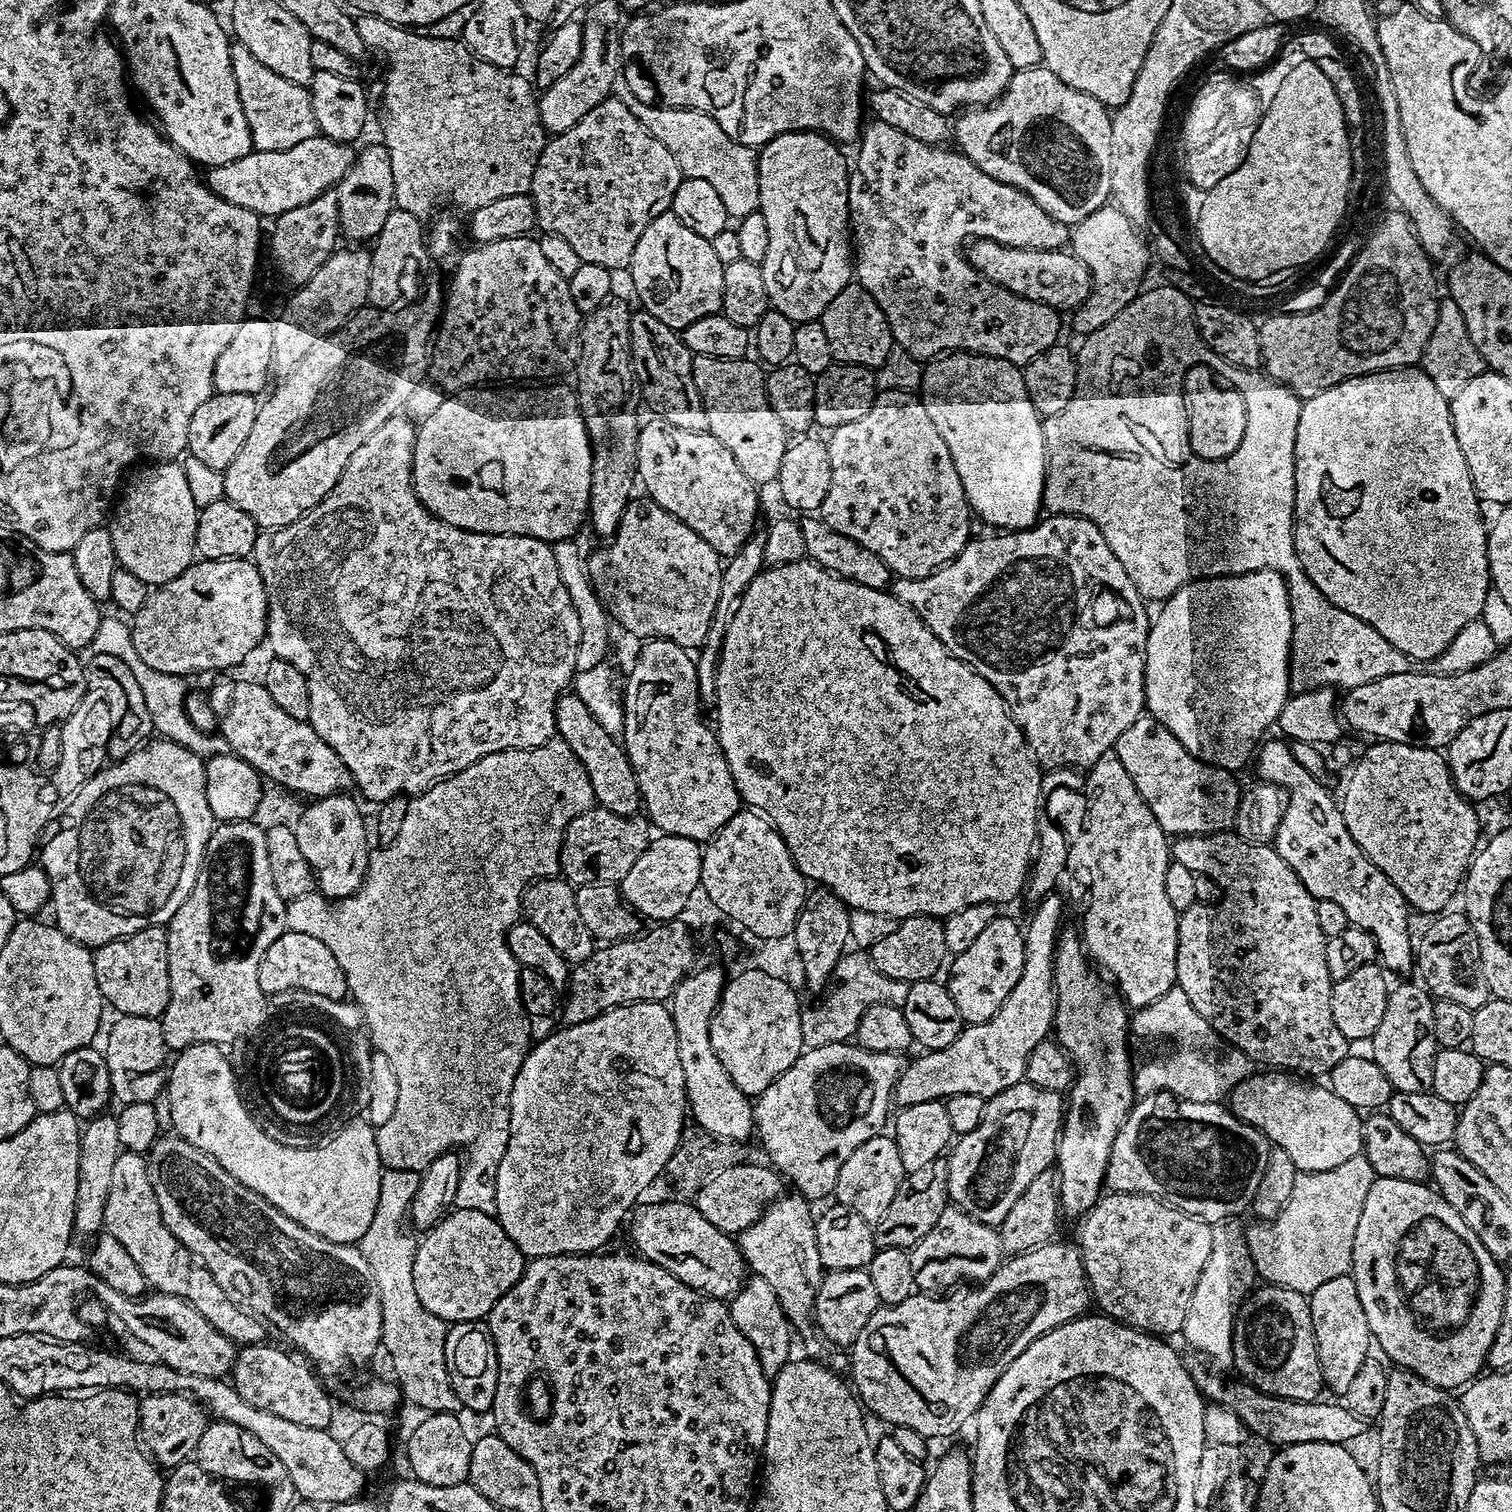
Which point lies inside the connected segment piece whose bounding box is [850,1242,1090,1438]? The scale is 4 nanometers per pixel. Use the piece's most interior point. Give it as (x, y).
(927, 1364)

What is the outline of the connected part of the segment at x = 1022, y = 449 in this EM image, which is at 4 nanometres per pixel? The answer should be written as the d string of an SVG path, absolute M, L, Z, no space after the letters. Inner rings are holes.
M949 351L939 358L933 359L923 369L922 399L930 414L930 422L938 426L938 434L942 434L942 442L950 450L950 458L954 458L954 470L958 470L958 478L962 478L962 490L968 499L968 507L976 512L988 524L993 524L996 530L1027 529L1036 524L1042 512L1044 503L1044 425L1039 412L1034 410L1034 402L1030 402L1023 371L1016 365L998 357L976 355L975 352Z

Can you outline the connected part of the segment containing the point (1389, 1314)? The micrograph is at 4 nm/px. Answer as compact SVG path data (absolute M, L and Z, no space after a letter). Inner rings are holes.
M1377 1176L1370 1186L1370 1194L1366 1194L1366 1202L1362 1202L1362 1218L1358 1218L1358 1230L1354 1230L1354 1246L1352 1247L1351 1278L1357 1284L1359 1301L1362 1302L1362 1309L1366 1314L1366 1321L1369 1323L1369 1330L1372 1333L1373 1341L1393 1360L1397 1369L1405 1372L1412 1372L1419 1380L1425 1380L1436 1388L1445 1390L1463 1389L1469 1382L1477 1379L1485 1367L1488 1351L1498 1334L1498 1326L1504 1309L1504 1282L1506 1273L1498 1261L1478 1242L1478 1234L1462 1222L1458 1210L1450 1206L1435 1187L1419 1180L1403 1180L1400 1176Z

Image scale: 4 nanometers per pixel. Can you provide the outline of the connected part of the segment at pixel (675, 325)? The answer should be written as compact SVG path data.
M669 210L654 218L650 226L646 226L646 234L638 238L638 246L634 246L630 273L632 272L632 284L640 295L643 311L649 312L654 320L660 321L666 327L673 330L691 329L699 325L700 320L715 317L721 311L724 292L724 267L718 262L718 254L714 254L714 246L706 238L698 238L694 230L686 230L682 222Z

